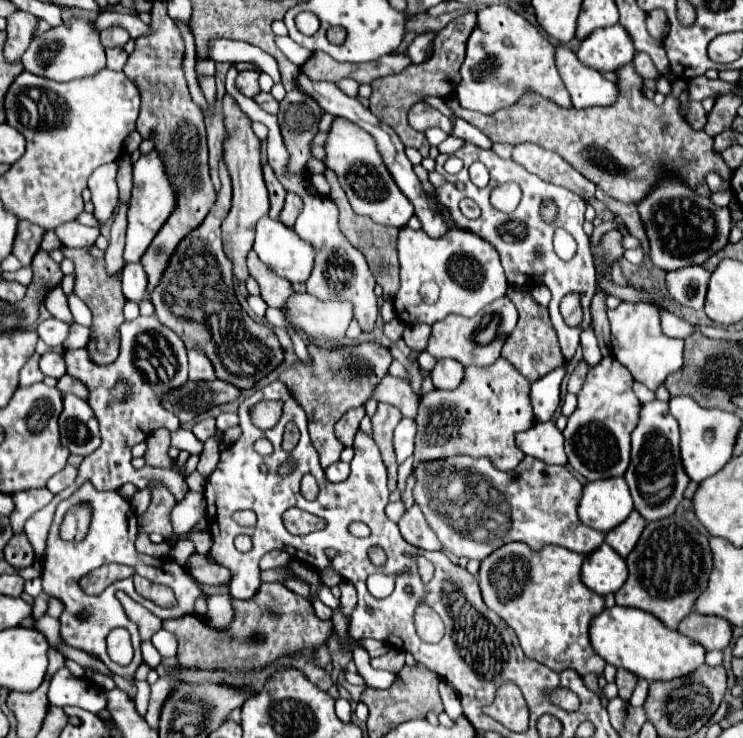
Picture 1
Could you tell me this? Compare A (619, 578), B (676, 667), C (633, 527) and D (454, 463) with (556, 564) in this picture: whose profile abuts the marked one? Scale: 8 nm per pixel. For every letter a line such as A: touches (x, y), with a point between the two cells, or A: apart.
A: touches (584, 583)
B: touches (590, 641)
C: apart
D: touches (532, 549)

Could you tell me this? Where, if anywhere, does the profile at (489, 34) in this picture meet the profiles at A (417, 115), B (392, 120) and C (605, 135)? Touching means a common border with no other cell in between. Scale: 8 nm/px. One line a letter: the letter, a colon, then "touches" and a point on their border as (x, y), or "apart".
A: apart
B: touches (465, 52)
C: touches (511, 105)

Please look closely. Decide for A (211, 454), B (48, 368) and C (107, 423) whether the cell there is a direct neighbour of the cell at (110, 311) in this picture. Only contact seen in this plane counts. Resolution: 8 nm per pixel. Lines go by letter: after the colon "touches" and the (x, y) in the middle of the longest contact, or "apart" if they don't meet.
A: apart
B: apart
C: touches (113, 360)

